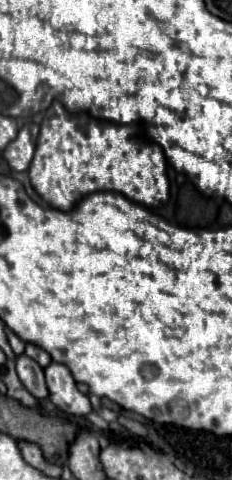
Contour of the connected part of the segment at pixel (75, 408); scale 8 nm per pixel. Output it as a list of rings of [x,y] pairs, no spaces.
[[[51,363],[45,369],[45,379],[47,379],[47,387],[49,387],[49,399],[65,415],[87,417],[93,411],[89,397],[77,389],[77,385],[75,385],[75,381],[65,365]]]

